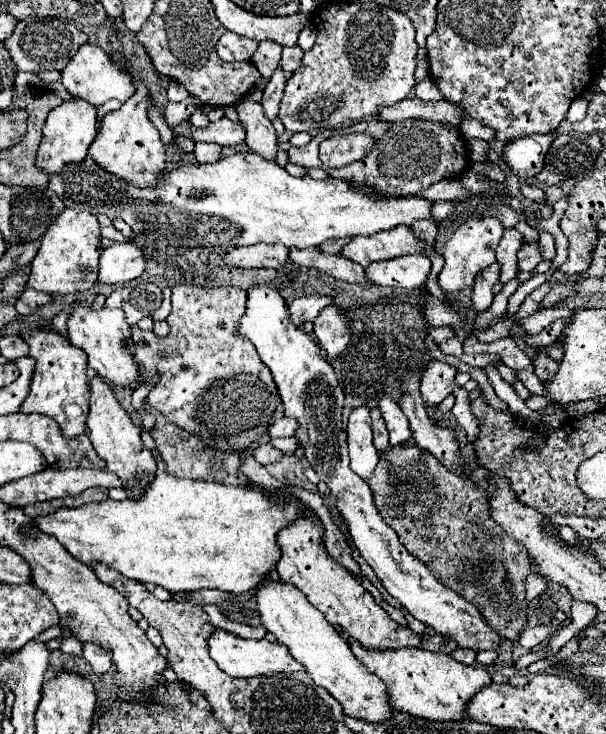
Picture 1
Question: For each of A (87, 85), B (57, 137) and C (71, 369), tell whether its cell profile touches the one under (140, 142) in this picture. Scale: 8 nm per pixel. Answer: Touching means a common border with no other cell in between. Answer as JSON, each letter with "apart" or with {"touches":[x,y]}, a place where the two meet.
{"A":{"touches":[133,92]},"B":{"touches":[91,142]},"C":"apart"}

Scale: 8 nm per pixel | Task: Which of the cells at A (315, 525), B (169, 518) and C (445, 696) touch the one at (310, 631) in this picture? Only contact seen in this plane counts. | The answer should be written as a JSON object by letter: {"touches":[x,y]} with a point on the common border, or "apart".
{"A":{"touches":[308,600]},"B":{"touches":[259,584]},"C":{"touches":[371,673]}}

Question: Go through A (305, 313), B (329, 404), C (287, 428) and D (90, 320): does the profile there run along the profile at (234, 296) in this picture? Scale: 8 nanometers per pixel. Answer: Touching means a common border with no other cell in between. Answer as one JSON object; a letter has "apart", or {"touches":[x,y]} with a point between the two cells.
{"A":"apart","B":{"touches":[257,350]},"C":{"touches":[269,427]},"D":{"touches":[134,353]}}

